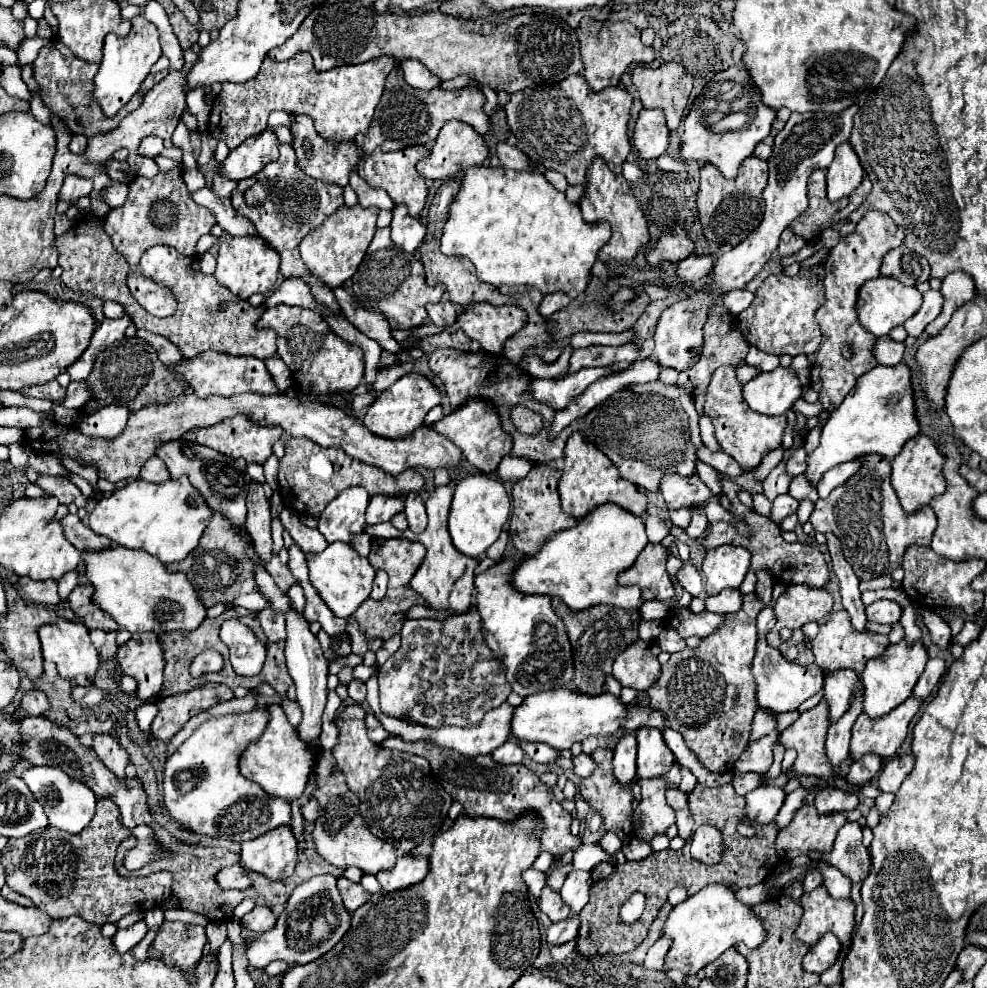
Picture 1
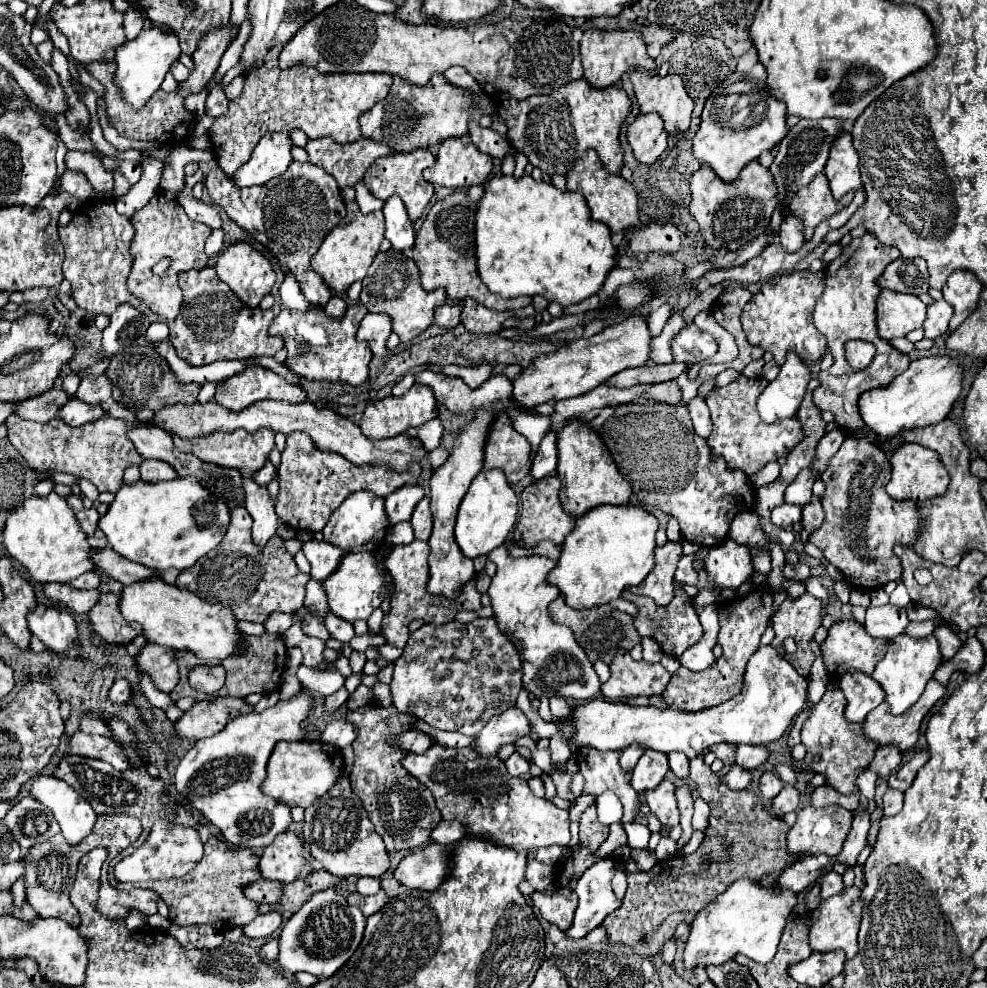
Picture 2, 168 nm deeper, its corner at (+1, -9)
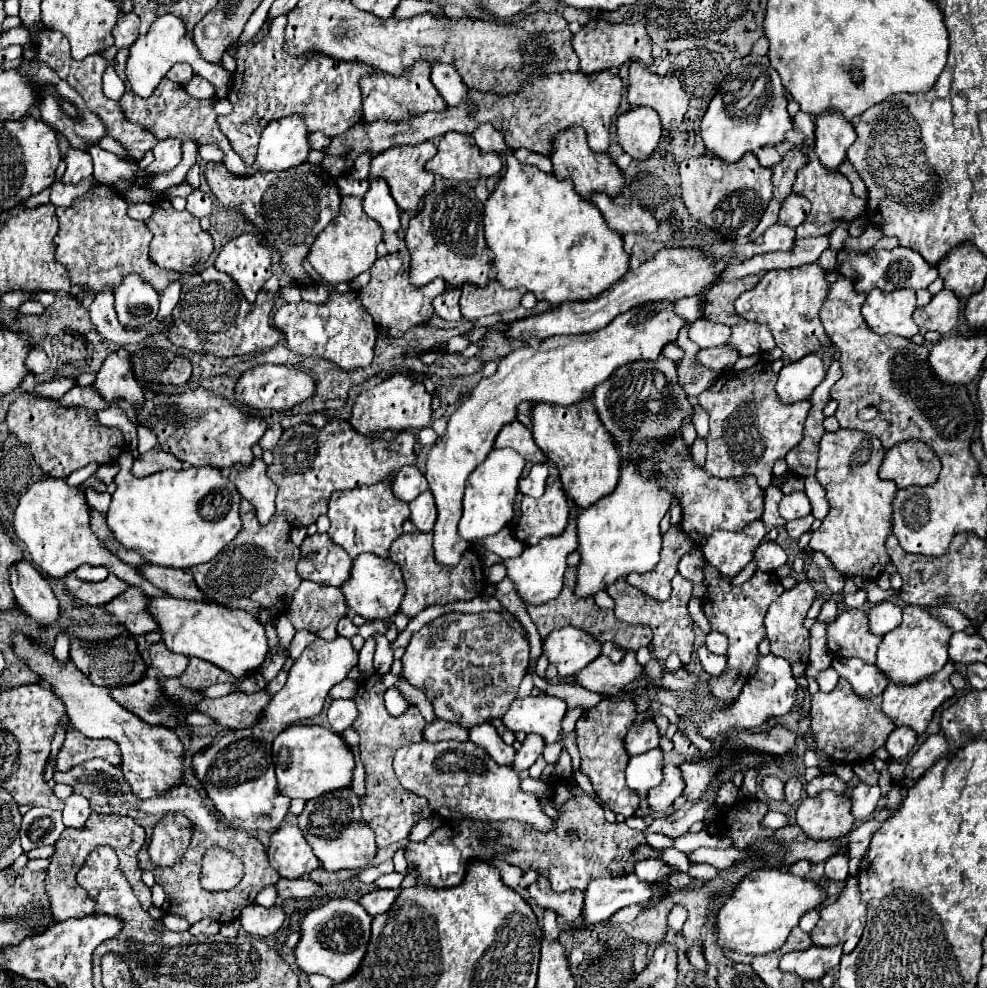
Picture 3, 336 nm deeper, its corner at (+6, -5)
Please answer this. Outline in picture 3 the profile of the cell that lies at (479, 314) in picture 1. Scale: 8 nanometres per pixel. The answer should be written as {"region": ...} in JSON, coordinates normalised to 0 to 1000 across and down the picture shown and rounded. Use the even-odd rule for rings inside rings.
{"region":[[[497,282],[495,290],[491,293],[483,293],[475,286],[471,286],[467,293],[467,317],[475,325],[522,313],[526,311],[528,301],[534,297],[534,293],[510,293],[502,282]]]}

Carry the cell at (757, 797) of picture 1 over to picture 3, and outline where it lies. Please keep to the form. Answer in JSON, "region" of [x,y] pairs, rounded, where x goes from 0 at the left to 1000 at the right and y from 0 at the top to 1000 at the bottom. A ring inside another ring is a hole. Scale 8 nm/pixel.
{"region":[[[801,786],[797,793],[795,793],[795,813],[799,813],[799,815],[805,815],[807,811],[810,811],[810,807],[812,807],[812,790],[807,788],[807,786]]]}

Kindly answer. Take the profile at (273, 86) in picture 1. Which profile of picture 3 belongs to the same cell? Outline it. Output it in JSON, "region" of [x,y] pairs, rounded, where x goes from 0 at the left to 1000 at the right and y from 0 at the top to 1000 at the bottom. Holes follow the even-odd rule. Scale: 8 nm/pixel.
{"region":[[[289,15],[277,19],[273,27],[273,35],[266,41],[258,41],[258,37],[242,48],[240,54],[240,72],[236,74],[236,84],[230,100],[236,106],[236,112],[228,118],[220,118],[222,131],[230,137],[236,153],[246,159],[248,167],[254,167],[258,157],[260,157],[260,145],[262,145],[262,135],[266,129],[277,122],[285,120],[291,116],[305,116],[309,124],[313,127],[313,133],[325,133],[331,139],[339,139],[356,131],[362,122],[366,122],[366,90],[364,90],[364,80],[370,76],[378,76],[380,70],[370,66],[370,64],[360,64],[360,62],[341,62],[329,56],[307,56],[307,58],[295,58],[287,52],[287,41],[289,41],[289,25],[291,19]]]}

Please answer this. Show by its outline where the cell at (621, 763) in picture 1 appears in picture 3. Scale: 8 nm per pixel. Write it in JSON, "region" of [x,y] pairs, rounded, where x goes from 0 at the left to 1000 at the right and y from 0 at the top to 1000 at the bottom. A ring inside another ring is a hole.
{"region":[[[658,732],[658,736],[651,736],[649,740],[637,738],[637,742],[633,746],[633,758],[635,758],[637,766],[656,762],[664,756],[668,756],[668,744],[666,744],[664,732]]]}

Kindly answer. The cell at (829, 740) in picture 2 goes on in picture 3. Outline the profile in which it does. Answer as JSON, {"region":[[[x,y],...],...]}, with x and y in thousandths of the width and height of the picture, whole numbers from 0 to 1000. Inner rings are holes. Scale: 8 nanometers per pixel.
{"region":[[[850,687],[848,695],[840,701],[822,703],[822,744],[828,758],[844,770],[864,772],[874,770],[897,754],[897,748],[905,740],[905,732],[893,724],[893,705],[868,707],[856,687]]]}

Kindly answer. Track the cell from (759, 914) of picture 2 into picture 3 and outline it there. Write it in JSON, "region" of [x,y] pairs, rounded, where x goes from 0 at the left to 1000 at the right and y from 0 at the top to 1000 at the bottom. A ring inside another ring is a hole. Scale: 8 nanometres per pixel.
{"region":[[[765,880],[755,886],[747,900],[739,906],[733,918],[724,924],[724,954],[735,963],[749,963],[755,967],[775,967],[787,963],[799,942],[810,934],[810,928],[826,920],[836,908],[828,892],[805,888],[791,880]]]}

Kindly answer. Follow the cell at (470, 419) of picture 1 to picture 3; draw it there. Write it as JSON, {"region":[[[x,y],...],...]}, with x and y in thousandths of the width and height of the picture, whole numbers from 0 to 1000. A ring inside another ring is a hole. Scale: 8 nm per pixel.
{"region":[[[524,424],[518,426],[518,428],[514,428],[514,430],[510,430],[510,434],[506,436],[499,454],[508,454],[508,452],[518,452],[520,456],[524,456],[532,465],[532,481],[534,481],[534,477],[536,477],[536,473],[540,469],[552,467],[552,461],[542,450],[540,440]]]}

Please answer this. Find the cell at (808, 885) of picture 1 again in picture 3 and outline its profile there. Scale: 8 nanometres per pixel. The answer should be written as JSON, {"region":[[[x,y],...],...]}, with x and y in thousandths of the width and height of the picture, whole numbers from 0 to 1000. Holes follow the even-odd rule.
{"region":[[[844,865],[844,867],[840,867],[838,871],[836,871],[836,888],[840,888],[842,892],[846,892],[846,894],[852,894],[852,892],[856,892],[858,890],[858,867],[856,865]]]}

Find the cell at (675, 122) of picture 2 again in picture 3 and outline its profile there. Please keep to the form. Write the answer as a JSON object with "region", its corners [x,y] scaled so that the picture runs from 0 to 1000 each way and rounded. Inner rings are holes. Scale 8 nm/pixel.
{"region":[[[645,62],[637,68],[635,100],[639,108],[653,106],[664,110],[672,131],[686,131],[698,106],[698,96],[684,76],[664,76]]]}

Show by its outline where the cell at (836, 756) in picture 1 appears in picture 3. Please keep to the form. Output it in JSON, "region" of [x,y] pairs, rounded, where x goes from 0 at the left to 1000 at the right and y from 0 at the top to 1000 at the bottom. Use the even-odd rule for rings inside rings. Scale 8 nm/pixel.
{"region":[[[844,667],[842,675],[848,679],[848,683],[862,691],[862,697],[866,703],[874,707],[884,707],[897,699],[901,691],[897,691],[897,683],[889,679],[887,673],[878,673],[872,667]]]}

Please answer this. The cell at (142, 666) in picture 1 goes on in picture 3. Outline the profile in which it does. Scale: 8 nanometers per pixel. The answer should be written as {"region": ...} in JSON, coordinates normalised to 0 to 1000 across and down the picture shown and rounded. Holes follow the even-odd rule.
{"region":[[[163,649],[151,655],[151,669],[153,669],[153,675],[159,677],[169,687],[183,685],[191,671],[191,667],[187,663],[179,663],[179,661],[171,659],[167,655],[167,651],[163,651]]]}

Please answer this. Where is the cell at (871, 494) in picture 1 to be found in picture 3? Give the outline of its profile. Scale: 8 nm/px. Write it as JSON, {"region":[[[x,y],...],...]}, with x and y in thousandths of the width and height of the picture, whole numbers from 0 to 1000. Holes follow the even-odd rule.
{"region":[[[850,434],[846,438],[836,438],[832,444],[828,487],[838,499],[840,519],[832,527],[832,533],[824,537],[820,554],[834,558],[854,582],[872,584],[876,588],[889,588],[903,570],[895,550],[905,537],[905,505],[909,501],[909,491],[891,485],[895,463],[897,454],[891,444],[880,438]]]}

